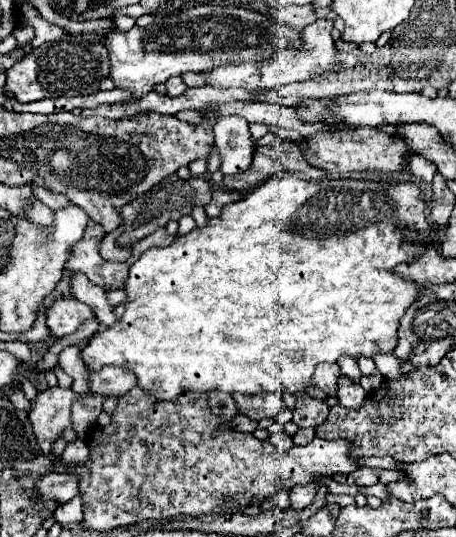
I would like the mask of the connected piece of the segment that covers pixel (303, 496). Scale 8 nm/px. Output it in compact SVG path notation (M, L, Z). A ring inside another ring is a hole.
M316 484L296 485L290 489L290 501L294 509L306 509L312 505L318 486Z

